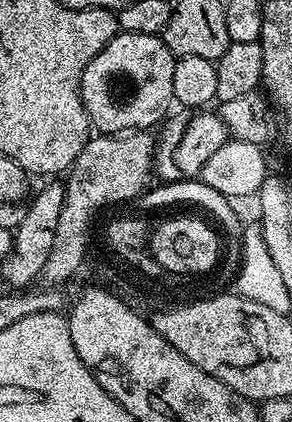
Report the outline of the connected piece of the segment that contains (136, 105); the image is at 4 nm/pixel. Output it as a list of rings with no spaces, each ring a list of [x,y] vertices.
[[[116,33],[83,70],[79,92],[92,128],[108,136],[146,132],[154,123],[162,124],[173,107],[175,60],[160,36]]]

